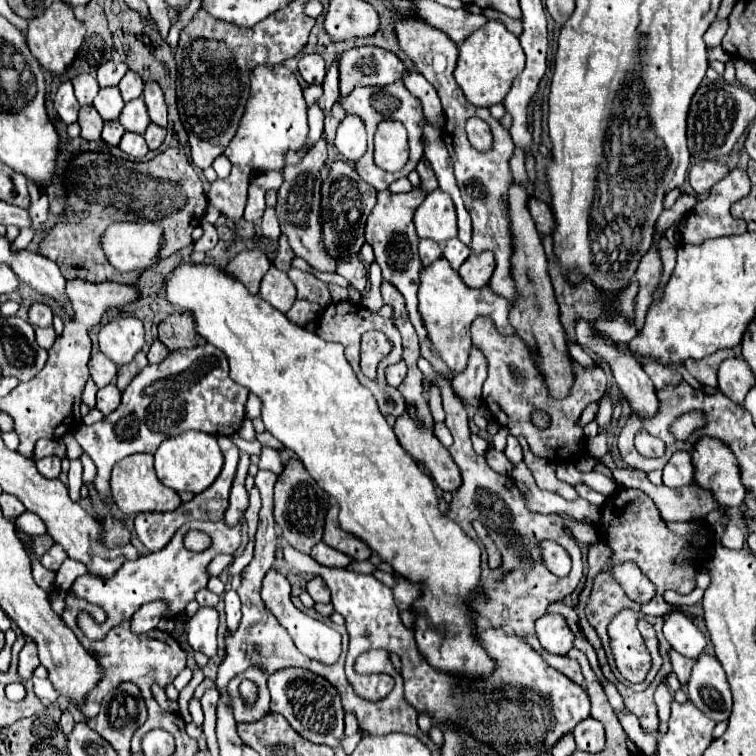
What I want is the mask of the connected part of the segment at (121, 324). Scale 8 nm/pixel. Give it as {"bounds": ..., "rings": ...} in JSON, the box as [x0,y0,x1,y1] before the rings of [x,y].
{"bounds":[98,316,144,366],"rings":[[[134,316],[116,318],[100,328],[98,342],[100,342],[102,354],[106,354],[116,366],[124,366],[144,346],[142,320],[138,320]]]}

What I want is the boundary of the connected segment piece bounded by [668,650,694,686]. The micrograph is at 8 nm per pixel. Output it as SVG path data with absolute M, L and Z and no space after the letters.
M670 650L668 654L670 654L672 670L676 672L680 684L686 686L686 682L688 682L688 674L690 674L690 670L692 670L692 666L694 666L694 660L692 660L692 658L686 658L686 656L682 656L682 654L678 654L676 650Z

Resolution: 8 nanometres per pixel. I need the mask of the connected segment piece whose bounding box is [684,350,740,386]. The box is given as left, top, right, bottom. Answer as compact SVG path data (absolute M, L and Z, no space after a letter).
M720 350L708 358L702 358L700 362L686 362L686 370L704 386L718 386L716 382L716 370L718 370L718 364L724 360L724 358L730 358L734 354L740 354L738 350Z

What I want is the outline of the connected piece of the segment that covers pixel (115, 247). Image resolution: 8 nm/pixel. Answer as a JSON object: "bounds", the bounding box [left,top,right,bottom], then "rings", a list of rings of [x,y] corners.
{"bounds":[102,222,162,272],"rings":[[[154,222],[112,224],[102,236],[102,248],[110,264],[120,272],[150,270],[158,262],[162,230]]]}

